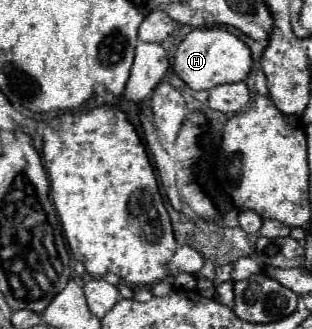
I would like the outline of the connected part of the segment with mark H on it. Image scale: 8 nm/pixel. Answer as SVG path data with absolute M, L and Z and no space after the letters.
M192 29L174 53L174 73L192 89L212 89L220 83L245 81L253 66L249 47L225 29Z

